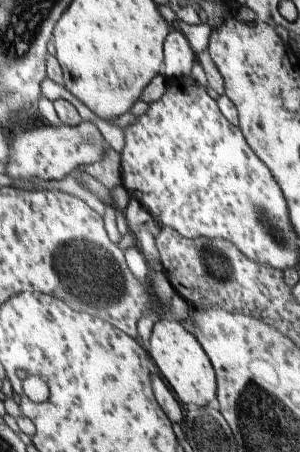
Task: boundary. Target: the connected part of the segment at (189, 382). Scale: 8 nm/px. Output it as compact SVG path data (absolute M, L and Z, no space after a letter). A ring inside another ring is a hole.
M175 318L157 319L148 340L150 356L158 364L158 371L169 385L178 402L207 406L217 399L217 379L214 367L198 340L186 332Z

